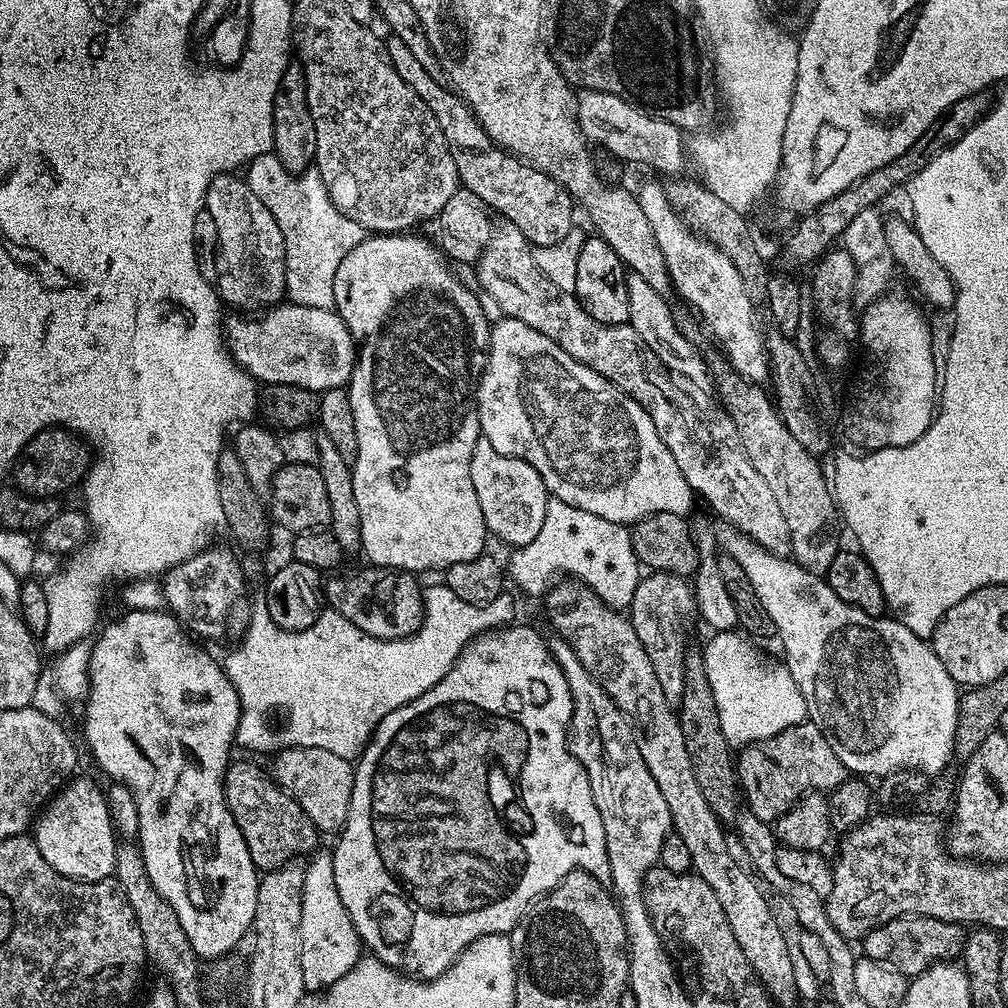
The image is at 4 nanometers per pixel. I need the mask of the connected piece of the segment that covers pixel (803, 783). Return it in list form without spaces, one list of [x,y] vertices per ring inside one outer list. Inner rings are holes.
[[[811,722],[795,724],[765,740],[739,749],[734,771],[742,800],[754,818],[772,824],[789,808],[809,793],[831,794],[850,773],[834,754],[830,742]],[[740,752],[740,756],[739,756]]]

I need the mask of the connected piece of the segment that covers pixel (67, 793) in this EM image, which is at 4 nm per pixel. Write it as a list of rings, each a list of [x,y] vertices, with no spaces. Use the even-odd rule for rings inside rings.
[[[69,779],[43,805],[34,824],[34,839],[38,850],[42,850],[42,858],[58,874],[75,880],[107,880],[116,871],[118,847],[118,833],[112,826],[108,800],[94,781],[76,779]]]

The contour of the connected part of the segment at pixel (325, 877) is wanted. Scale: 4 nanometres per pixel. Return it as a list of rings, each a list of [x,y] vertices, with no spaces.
[[[312,862],[303,873],[299,930],[303,982],[307,991],[324,991],[355,966],[362,954],[362,945],[338,898],[331,867]]]

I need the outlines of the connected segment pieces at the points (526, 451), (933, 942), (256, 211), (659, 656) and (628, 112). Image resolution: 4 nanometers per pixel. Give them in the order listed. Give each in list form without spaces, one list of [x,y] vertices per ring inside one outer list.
[[[505,318],[497,320],[491,325],[486,345],[484,371],[480,373],[476,385],[476,409],[483,439],[488,440],[490,446],[494,446],[494,450],[498,450],[498,454],[513,456],[534,466],[534,470],[538,470],[545,488],[555,499],[561,500],[562,503],[569,504],[571,507],[576,507],[578,510],[586,510],[586,514],[598,514],[598,518],[606,518],[615,524],[632,526],[636,521],[659,512],[669,512],[684,518],[688,516],[687,512],[692,508],[692,500],[694,501],[692,488],[686,482],[684,475],[680,473],[675,458],[662,442],[660,435],[656,433],[654,422],[640,407],[640,403],[630,399],[625,392],[618,390],[606,378],[602,378],[602,374],[598,374],[586,367],[585,364],[579,364],[574,358],[570,358],[570,354],[566,354],[566,350],[562,350],[554,342],[550,342],[550,338],[546,338],[546,334],[538,334],[538,330],[526,326],[526,322]]]
[[[899,916],[864,935],[863,955],[886,962],[909,978],[915,978],[935,964],[952,962],[963,953],[966,932],[961,925],[942,922],[929,916]]]
[[[221,172],[219,176],[213,178],[210,186],[206,190],[206,198],[204,206],[210,214],[210,218],[216,227],[216,248],[218,251],[214,256],[214,287],[223,303],[232,307],[232,310],[244,310],[240,308],[260,308],[256,310],[267,310],[283,301],[286,293],[284,283],[286,282],[286,262],[284,261],[284,243],[282,242],[282,232],[278,230],[278,222],[274,222],[274,216],[270,214],[270,210],[266,210],[266,206],[262,206],[262,202],[258,202],[258,194],[254,194],[254,190],[250,190],[247,179],[238,177],[239,175],[232,172]]]
[[[660,571],[643,575],[626,610],[631,628],[638,636],[638,642],[642,644],[642,650],[661,685],[663,701],[673,712],[680,708],[685,690],[686,628],[695,615],[693,587],[684,578],[679,573]]]
[[[581,91],[574,100],[574,115],[578,121],[580,135],[584,137],[589,145],[597,144],[600,148],[605,148],[612,156],[617,156],[620,160],[629,160],[632,164],[645,164],[648,168],[653,168],[656,172],[665,172],[665,177],[672,178],[684,168],[684,156],[686,157],[686,140],[681,129],[672,125],[662,118],[652,116],[644,112],[641,108],[631,104],[628,100],[618,98],[614,94],[605,92]]]

